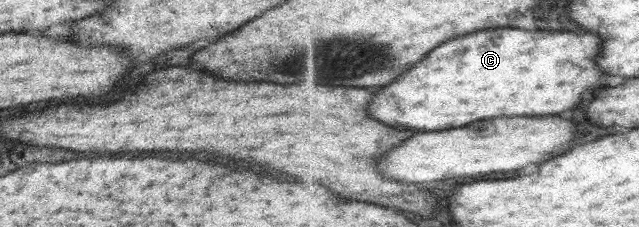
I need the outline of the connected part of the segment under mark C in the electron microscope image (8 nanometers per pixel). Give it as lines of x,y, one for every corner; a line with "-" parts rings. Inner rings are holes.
499,28
461,36
441,44
427,56
427,60
421,60
403,74
397,84
383,88
369,106
369,112
393,128
413,133
461,128
483,118
561,114
565,110
573,110
583,100
585,92
603,88
607,74
595,64
595,58
601,52
601,42
601,36
591,32
579,36
577,32
529,32
521,28

